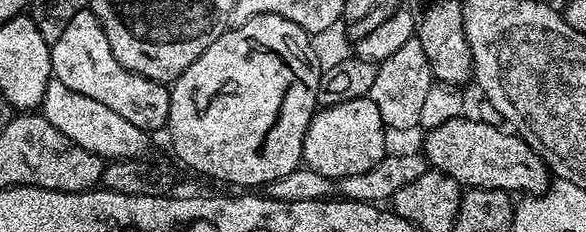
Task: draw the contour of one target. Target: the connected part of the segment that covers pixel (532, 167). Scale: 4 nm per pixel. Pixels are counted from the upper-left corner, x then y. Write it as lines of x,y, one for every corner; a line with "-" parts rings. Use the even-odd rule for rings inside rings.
466,115
443,122
430,129
423,140
422,155
436,172
449,174
464,189
484,188
512,194
546,192
553,176
547,164
523,140
522,136
506,127
486,124
483,120
467,120

